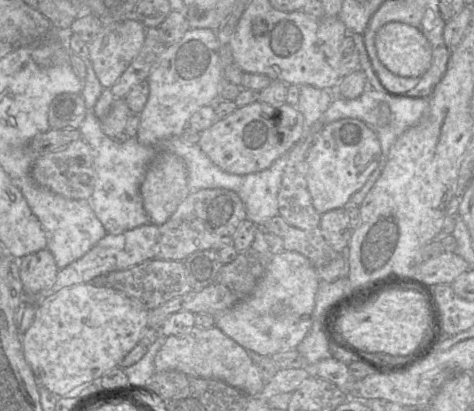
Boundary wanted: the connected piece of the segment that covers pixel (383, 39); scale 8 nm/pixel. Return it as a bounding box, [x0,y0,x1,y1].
[375,23,431,78]

